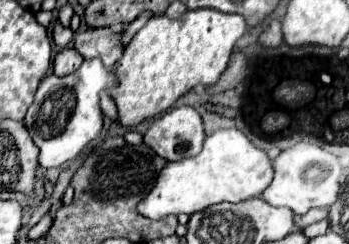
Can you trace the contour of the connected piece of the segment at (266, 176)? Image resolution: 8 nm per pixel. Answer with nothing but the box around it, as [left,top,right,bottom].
[137,129,273,219]

